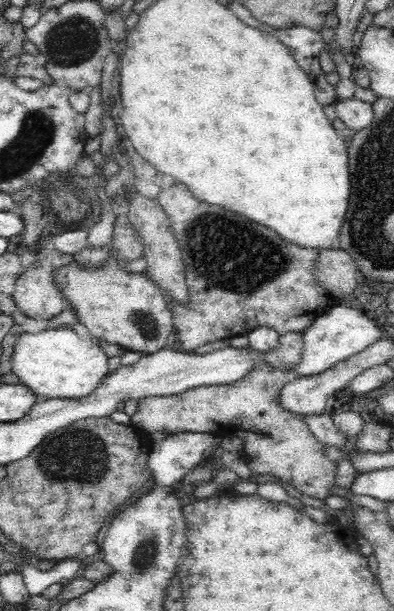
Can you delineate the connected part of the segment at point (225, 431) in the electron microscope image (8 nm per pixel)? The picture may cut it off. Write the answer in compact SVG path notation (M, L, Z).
M257 365L260 368L253 370L248 376L245 376L243 380L236 381L235 384L227 384L226 386L217 387L216 385L210 386L201 386L191 389L186 389L183 393L178 393L174 396L169 397L148 397L143 398L138 401L138 409L135 414L132 415L131 421L135 427L140 431L145 432L147 435L154 433L155 431L161 431L168 434L176 434L177 432L208 432L223 439L224 437L237 437L243 440L243 449L241 454L243 459L246 461L246 468L250 469L253 472L253 475L259 476L261 479L277 480L285 484L286 486L293 491L294 495L308 495L311 498L317 498L319 500L325 501L329 496L332 496L332 488L335 487L336 477L338 476L338 463L326 456L324 452L324 446L321 444L318 439L312 434L312 431L307 425L305 416L297 414L295 412L290 412L285 409L280 403L280 392L289 382L285 373L277 370L269 370L267 365Z

